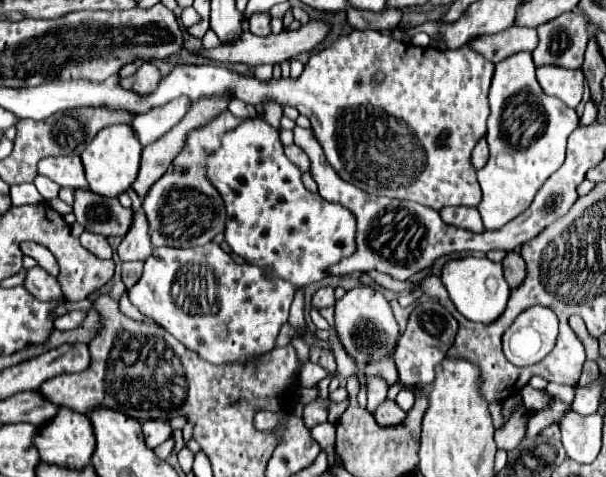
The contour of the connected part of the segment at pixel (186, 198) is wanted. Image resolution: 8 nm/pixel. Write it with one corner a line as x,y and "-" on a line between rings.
228,110
222,118
198,130
198,134
190,134
190,142
186,150
174,158
174,172
164,174
146,194
144,198
144,212
150,224
150,240
154,246
172,246
172,248
194,248
212,242
216,234
224,230
226,224
226,208
220,192
212,186
206,176
206,158
220,148
222,134
234,130
244,120
232,116

